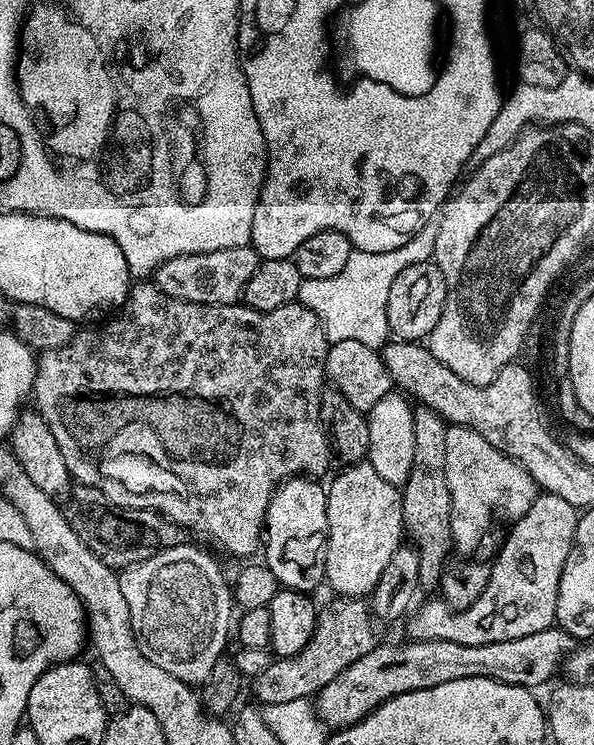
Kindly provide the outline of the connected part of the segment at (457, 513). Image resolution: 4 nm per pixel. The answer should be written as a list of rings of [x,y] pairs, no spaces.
[[[453,424],[446,430],[446,482],[450,486],[452,509],[450,510],[450,530],[452,531],[452,547],[461,557],[472,558],[491,542],[492,527],[496,520],[500,524],[521,520],[534,506],[538,489],[534,478],[525,470],[518,460],[512,460],[505,452],[498,450],[482,434],[472,428]]]

